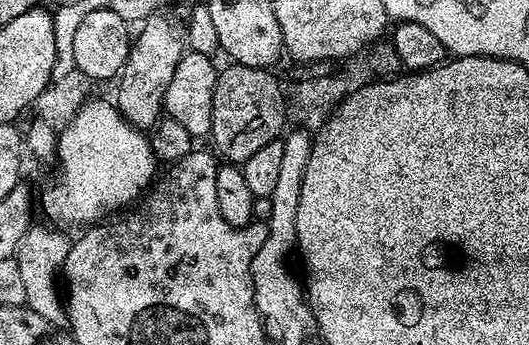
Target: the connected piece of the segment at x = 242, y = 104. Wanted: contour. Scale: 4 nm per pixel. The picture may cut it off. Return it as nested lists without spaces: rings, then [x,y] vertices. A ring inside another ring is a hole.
[[[234,62],[228,63],[228,65],[227,69],[224,67],[220,71],[213,90],[213,126],[209,140],[210,143],[215,143],[214,151],[224,161],[242,166],[250,156],[257,154],[257,150],[261,150],[261,146],[269,146],[269,142],[280,139],[284,135],[283,123],[286,120],[288,122],[289,113],[284,85],[279,85],[278,78],[273,74],[274,71],[253,66],[241,66]]]

